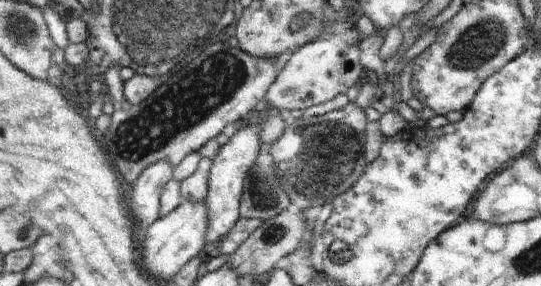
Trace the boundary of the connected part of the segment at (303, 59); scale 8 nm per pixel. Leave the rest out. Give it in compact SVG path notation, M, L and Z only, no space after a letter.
M348 24L343 33L326 34L322 39L306 43L291 55L284 57L277 79L269 87L264 99L279 111L304 110L329 101L341 93L347 93L357 85L363 65L359 59L359 41L363 35Z

